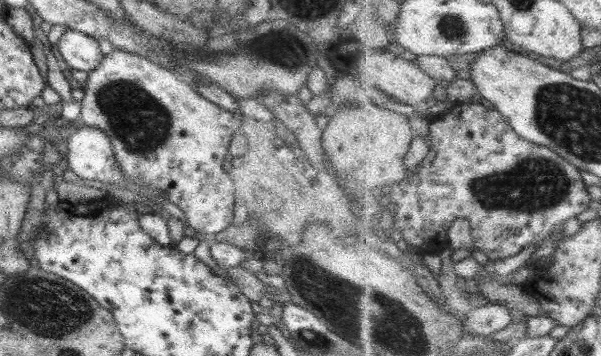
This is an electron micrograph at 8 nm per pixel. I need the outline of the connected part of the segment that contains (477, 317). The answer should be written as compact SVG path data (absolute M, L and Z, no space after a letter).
M488 302L485 306L471 310L463 320L464 329L477 336L505 333L507 326L516 320L517 314L506 304Z

